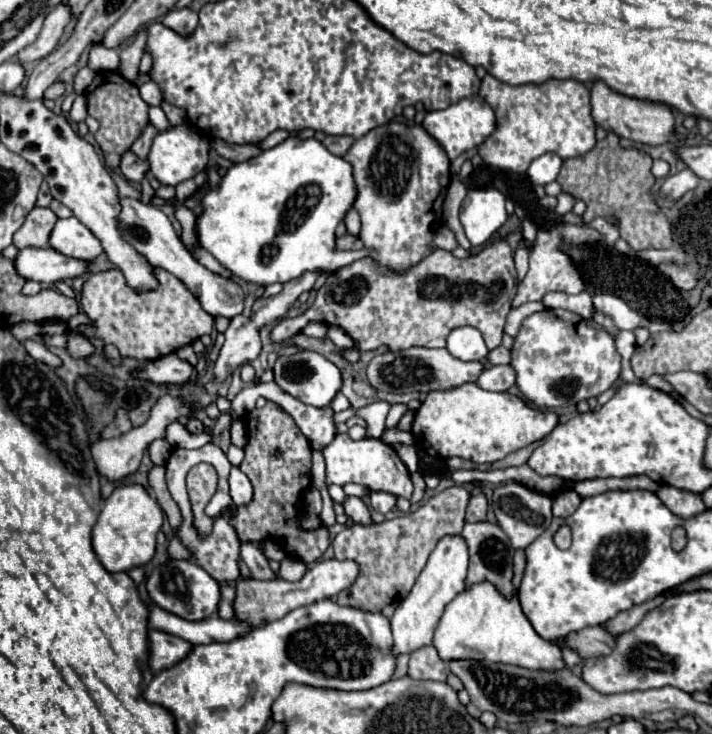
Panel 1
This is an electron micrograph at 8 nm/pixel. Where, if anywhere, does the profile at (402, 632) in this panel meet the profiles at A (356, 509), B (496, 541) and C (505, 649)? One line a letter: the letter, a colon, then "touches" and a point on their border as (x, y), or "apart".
A: apart
B: touches (468, 558)
C: touches (442, 614)

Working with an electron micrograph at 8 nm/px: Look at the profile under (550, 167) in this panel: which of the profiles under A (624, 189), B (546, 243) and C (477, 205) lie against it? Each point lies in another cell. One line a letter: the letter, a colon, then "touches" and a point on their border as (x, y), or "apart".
A: touches (559, 170)
B: apart
C: apart

